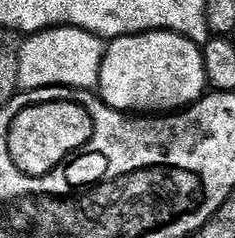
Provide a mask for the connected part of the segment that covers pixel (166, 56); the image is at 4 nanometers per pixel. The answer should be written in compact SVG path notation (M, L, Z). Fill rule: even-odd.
M150 30L146 34L123 34L122 37L113 39L105 47L102 56L102 67L100 68L100 80L96 87L96 93L103 102L109 104L113 110L121 110L129 112L135 116L162 116L167 112L182 112L187 106L194 105L199 102L207 93L208 83L206 80L206 65L202 59L203 51L200 49L199 43L193 42L191 38L185 38L183 34L174 34L170 30Z

